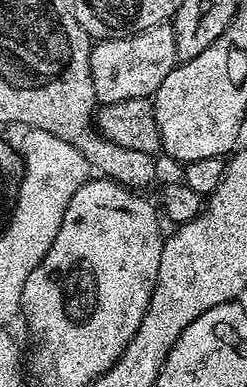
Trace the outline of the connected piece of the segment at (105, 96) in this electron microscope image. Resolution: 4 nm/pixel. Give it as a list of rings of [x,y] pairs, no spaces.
[[[169,24],[145,28],[128,38],[104,38],[91,47],[91,75],[96,103],[151,98],[177,65],[177,40]]]

